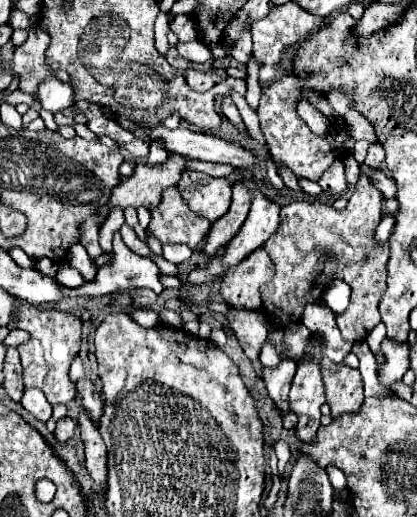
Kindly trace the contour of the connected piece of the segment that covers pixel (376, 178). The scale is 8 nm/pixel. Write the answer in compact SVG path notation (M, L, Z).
M361 163L359 165L361 167L361 171L369 177L369 181L385 195L385 197L395 197L395 193L397 193L397 189L395 189L395 183L393 183L393 179L391 177L387 177L387 175L383 175L379 169L373 169L373 167L367 167L365 163Z

